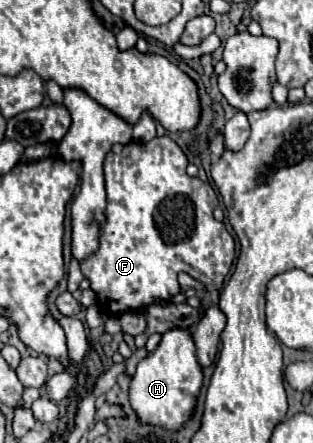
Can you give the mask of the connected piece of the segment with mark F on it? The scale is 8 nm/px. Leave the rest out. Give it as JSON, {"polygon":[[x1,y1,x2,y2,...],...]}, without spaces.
{"polygon":[[154,137,148,143,128,143,116,153,108,153,104,159,104,179,106,179,106,225,100,237,100,247,94,255,80,263,84,277,90,279,90,287,98,295,100,309,110,317,120,317,126,311,144,311,148,305,168,299,180,293,178,273,186,271,196,281,204,283,206,291,220,291,224,277,228,275,234,261,234,239,226,231,224,223,212,217,218,205,218,195,208,181,200,177,190,177,186,173,188,159,176,141,170,137]]}

